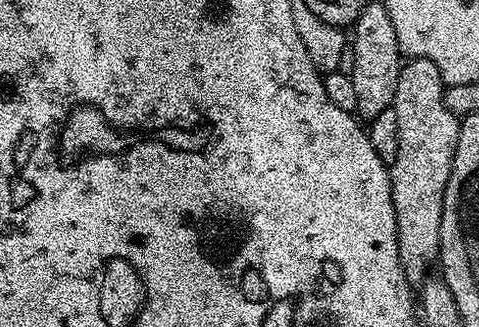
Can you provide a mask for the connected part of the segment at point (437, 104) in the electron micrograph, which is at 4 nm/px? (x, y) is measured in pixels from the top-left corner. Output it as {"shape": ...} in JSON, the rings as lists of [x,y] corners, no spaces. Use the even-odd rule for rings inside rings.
{"shape":[[[419,58],[418,60],[410,59],[408,63],[402,67],[399,74],[399,86],[395,86],[395,98],[393,99],[393,109],[395,110],[395,123],[399,126],[399,154],[395,154],[395,162],[388,165],[389,181],[391,182],[391,202],[395,206],[395,226],[397,227],[397,241],[399,242],[399,258],[401,265],[405,271],[405,277],[409,279],[410,285],[417,286],[422,283],[430,275],[429,267],[434,267],[435,261],[438,259],[441,250],[441,223],[443,222],[443,198],[447,190],[447,182],[451,178],[451,166],[455,158],[455,146],[459,142],[459,130],[461,129],[461,120],[455,114],[451,114],[451,110],[447,110],[445,105],[445,89],[447,85],[443,82],[443,78],[439,74],[439,66],[435,66],[435,62],[431,62],[427,58]]]}

